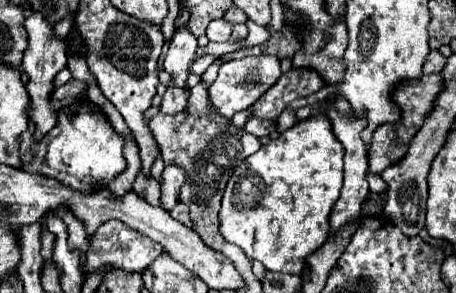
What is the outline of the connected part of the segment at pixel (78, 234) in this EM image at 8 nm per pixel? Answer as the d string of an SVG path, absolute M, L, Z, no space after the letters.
M58 208L56 214L58 214L60 218L64 218L64 222L68 224L68 230L70 230L70 236L68 236L70 248L82 250L82 254L86 254L86 242L90 242L90 236L84 232L82 222L78 222L66 208Z

